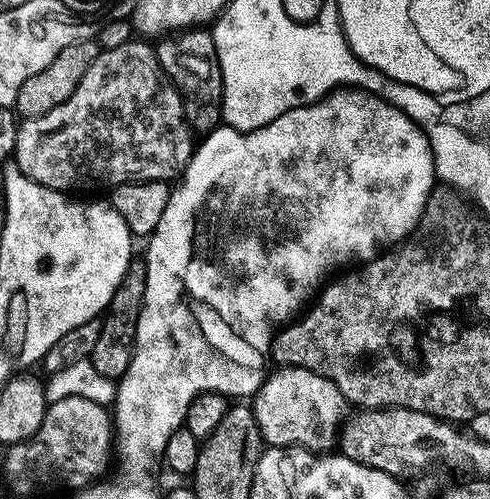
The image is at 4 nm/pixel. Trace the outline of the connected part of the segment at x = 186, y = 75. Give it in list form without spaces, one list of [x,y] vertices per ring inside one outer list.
[[[191,26],[186,30],[164,35],[163,38],[160,44],[154,45],[157,58],[165,74],[183,96],[185,115],[192,127],[198,133],[206,134],[220,123],[223,102],[223,79],[217,60],[215,37],[206,27]]]

